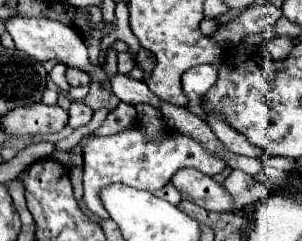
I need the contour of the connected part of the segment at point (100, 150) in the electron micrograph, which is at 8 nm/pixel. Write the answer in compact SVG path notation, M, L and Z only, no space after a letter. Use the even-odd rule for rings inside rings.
M138 123L132 129L126 129L124 133L118 133L118 135L82 137L80 143L84 149L84 197L82 197L82 201L84 201L86 209L92 211L100 219L110 218L98 197L100 189L104 185L124 183L124 185L130 185L136 189L162 189L172 179L172 175L182 167L198 169L204 175L222 173L222 169L226 167L224 161L206 153L206 149L198 141L170 131L170 133L164 133L164 139L160 143L154 143L144 135L142 127L138 127Z

